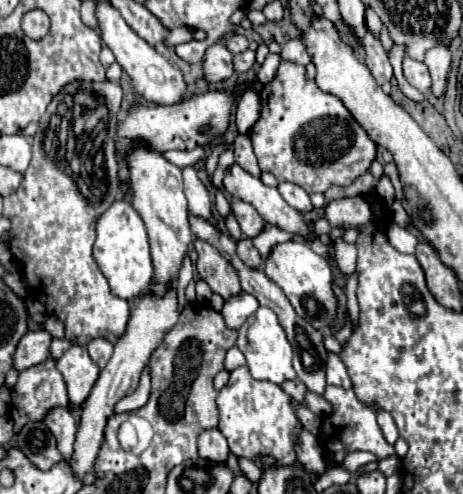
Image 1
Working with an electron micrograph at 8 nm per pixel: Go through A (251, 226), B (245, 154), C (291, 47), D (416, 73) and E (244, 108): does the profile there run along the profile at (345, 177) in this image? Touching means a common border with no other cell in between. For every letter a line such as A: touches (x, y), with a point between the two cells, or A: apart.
A: apart
B: touches (255, 154)
C: touches (294, 62)
D: apart
E: touches (259, 114)

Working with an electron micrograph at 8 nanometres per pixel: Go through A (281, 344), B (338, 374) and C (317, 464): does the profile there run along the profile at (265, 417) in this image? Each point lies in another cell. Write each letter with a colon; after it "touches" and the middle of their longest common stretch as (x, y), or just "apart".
A: touches (260, 379)
B: apart
C: touches (293, 446)

